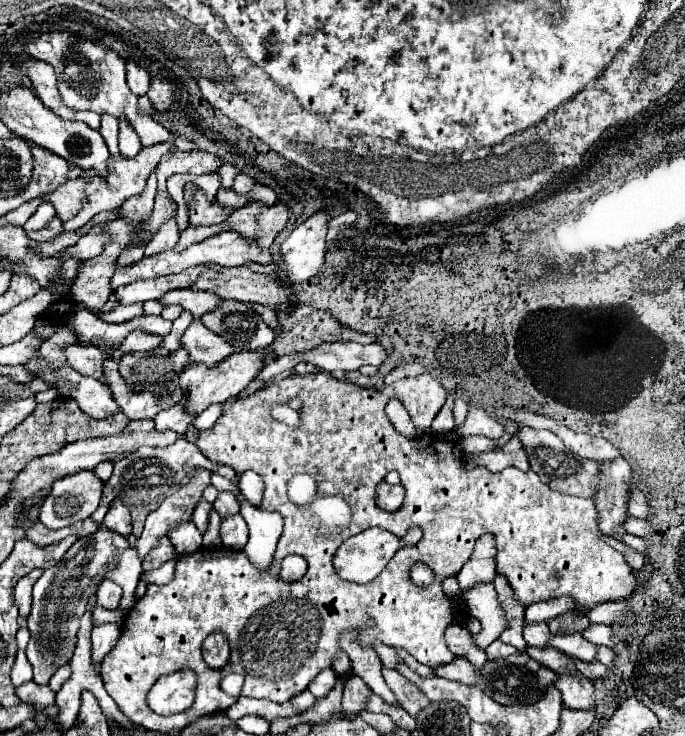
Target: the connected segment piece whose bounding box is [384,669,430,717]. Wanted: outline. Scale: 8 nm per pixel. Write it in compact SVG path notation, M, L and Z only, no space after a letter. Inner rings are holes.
M384 669L384 681L388 681L388 687L392 693L396 693L398 703L412 715L416 717L420 709L428 707L428 697L410 681L406 681L398 671L394 669Z

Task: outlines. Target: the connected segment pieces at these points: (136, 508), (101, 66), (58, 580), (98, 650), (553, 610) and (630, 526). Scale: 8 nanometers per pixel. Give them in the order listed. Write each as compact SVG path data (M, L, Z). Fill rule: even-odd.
M180 437L174 445L162 447L162 449L160 447L140 447L138 451L134 451L128 457L114 463L114 473L112 473L110 481L104 485L104 493L102 493L104 505L98 505L98 509L92 513L92 519L102 521L104 513L110 509L114 499L128 497L124 501L131 510L132 533L140 531L141 535L148 514L160 505L160 501L164 501L164 497L170 491L176 491L180 485L184 485L194 475L194 469L208 469L208 471L218 473L226 479L233 479L234 475L236 476L236 472L234 473L232 468L214 463L214 461L208 461L202 455L202 451L194 443L186 441L184 437ZM114 491L120 491L118 497L108 497L108 495L114 495Z
M52 25L46 31L40 31L36 39L26 41L24 51L30 57L46 61L54 67L58 77L58 91L70 109L90 109L96 113L110 113L114 117L126 115L136 133L140 135L142 147L150 147L170 139L170 133L158 121L154 121L152 117L142 117L138 113L138 97L130 93L126 83L126 61L114 49L84 39L70 29L60 29Z
M100 527L94 535L80 537L66 555L34 585L32 611L28 615L30 643L26 647L26 657L34 669L34 681L42 677L42 661L56 661L58 667L72 659L72 649L76 647L76 631L80 627L80 617L88 609L88 597L92 595L96 583L104 579L104 573L112 569L112 561L120 557L120 549L126 549L126 537L110 529Z
M102 625L92 629L92 661L102 661L102 657L116 645L120 637L120 625Z
M558 597L554 603L552 601L540 601L536 605L528 605L526 609L526 621L528 623L538 623L538 621L548 621L560 613L568 611L568 601L564 601L564 597Z
M628 517L628 521L624 521L624 531L626 533L632 533L632 535L638 535L638 537L644 537L650 529L646 525L644 519L636 519L636 517Z

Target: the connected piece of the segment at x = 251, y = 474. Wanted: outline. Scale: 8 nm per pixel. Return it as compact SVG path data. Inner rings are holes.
M251 470L244 472L240 475L238 486L250 505L256 505L256 507L260 505L260 503L256 503L256 499L260 499L264 493L264 483L262 483L260 475Z

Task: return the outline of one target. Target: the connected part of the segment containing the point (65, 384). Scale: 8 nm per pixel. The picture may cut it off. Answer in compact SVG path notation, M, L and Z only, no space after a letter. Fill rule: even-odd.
M64 365L58 371L40 373L40 379L56 381L58 393L62 393L64 397L76 399L80 409L94 419L106 419L120 411L120 407L112 399L110 389L104 383L100 383L92 377L80 375L70 365Z

